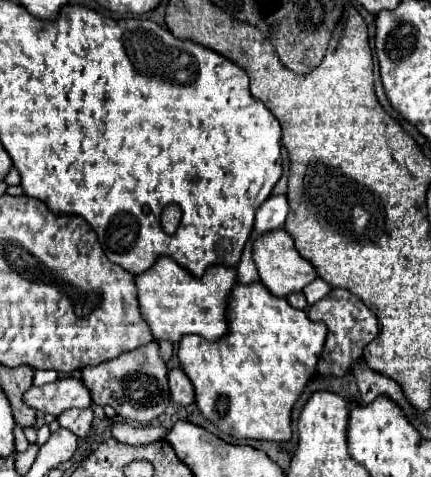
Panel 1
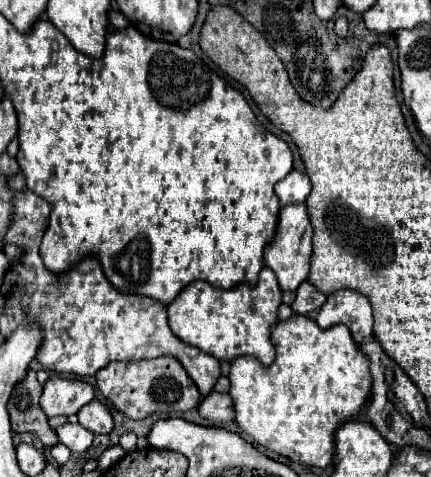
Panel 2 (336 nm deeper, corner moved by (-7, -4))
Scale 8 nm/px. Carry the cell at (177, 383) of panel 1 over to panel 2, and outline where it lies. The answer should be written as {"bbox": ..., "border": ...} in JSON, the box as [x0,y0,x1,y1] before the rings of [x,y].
{"bbox":[198,390,232,422],"border":[[[212,390],[198,404],[198,414],[210,422],[230,422],[232,420],[232,398]]]}

